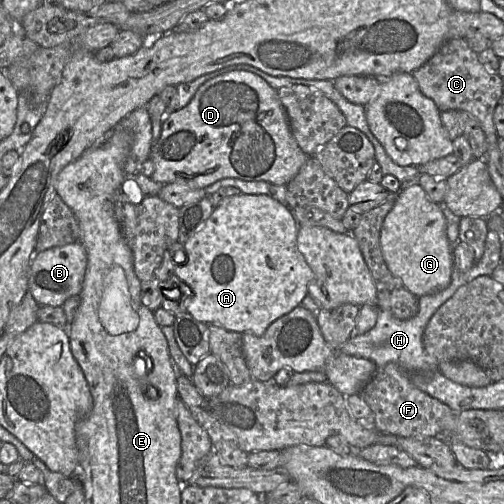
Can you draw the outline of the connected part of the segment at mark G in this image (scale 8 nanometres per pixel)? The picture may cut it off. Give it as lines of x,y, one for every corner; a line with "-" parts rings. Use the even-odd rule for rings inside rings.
418,183
399,192
393,208
383,221
380,244
388,269
403,283
407,290
417,297
435,294
449,286
454,269
454,245
451,245
447,237
447,220
442,205
431,201

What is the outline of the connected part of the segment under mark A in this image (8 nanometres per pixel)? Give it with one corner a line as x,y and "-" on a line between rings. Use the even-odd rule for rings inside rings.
244,194
225,198
221,204
214,208
205,226
189,238
185,244
186,260
179,264
175,261
175,276
179,277
192,290
191,296
186,300
186,309
196,320
206,324
216,324
223,328
243,334
246,331
256,336
262,336
267,328
278,318
288,314
294,308
301,305
304,297
308,294
308,286
313,279
313,271
306,262
297,246
297,234
299,225
296,222
291,209
284,203
264,194

